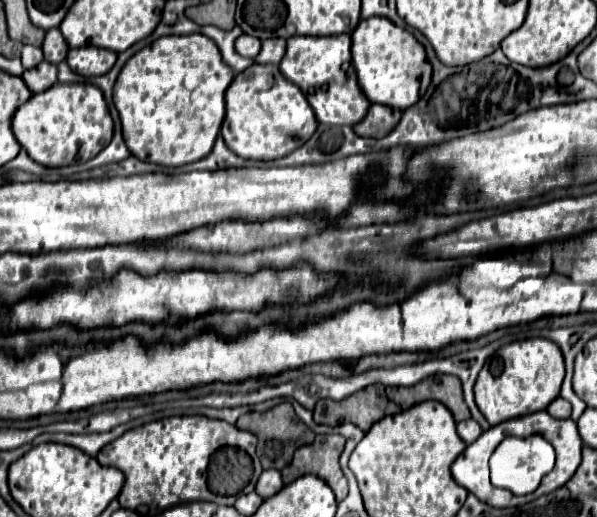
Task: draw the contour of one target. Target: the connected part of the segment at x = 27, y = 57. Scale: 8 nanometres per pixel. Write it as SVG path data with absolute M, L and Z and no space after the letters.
M24 46L22 48L22 66L24 68L36 66L36 64L40 64L40 60L44 60L42 48L36 48L36 46Z

